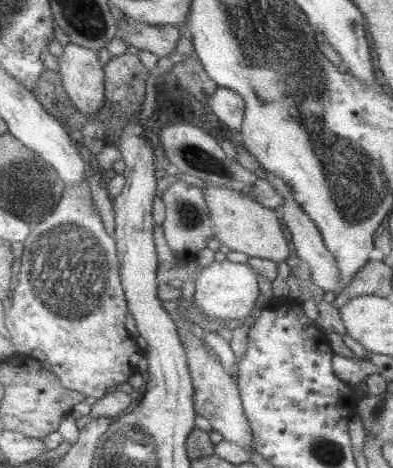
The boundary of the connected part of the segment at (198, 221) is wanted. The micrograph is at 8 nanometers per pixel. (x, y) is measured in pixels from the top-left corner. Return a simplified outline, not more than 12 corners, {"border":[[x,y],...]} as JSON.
{"border":[[171,180],[161,197],[167,244],[194,261],[216,237],[204,189]]}

